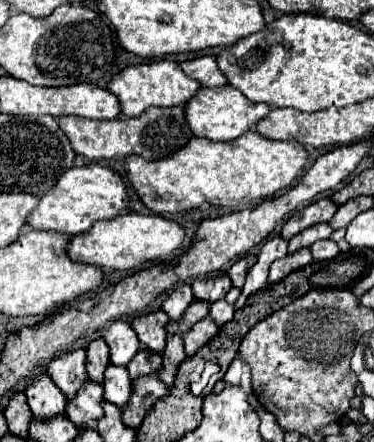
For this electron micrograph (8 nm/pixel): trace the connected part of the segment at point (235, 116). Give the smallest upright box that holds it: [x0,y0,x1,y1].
[184,86,270,142]

